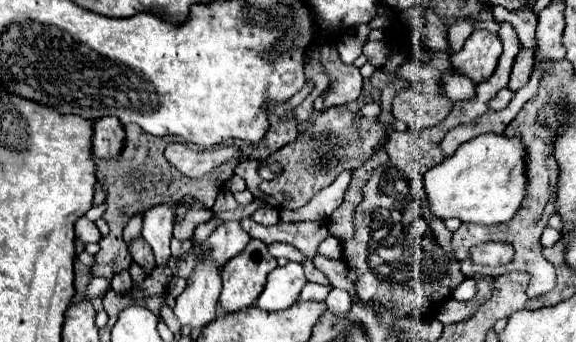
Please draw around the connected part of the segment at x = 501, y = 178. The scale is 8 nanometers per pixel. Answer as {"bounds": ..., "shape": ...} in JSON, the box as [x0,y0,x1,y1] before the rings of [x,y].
{"bounds":[426,135,526,225],"shape":[[[482,135],[460,145],[452,157],[426,171],[426,195],[434,217],[456,217],[462,223],[496,225],[512,219],[526,189],[524,147],[514,137]]]}

